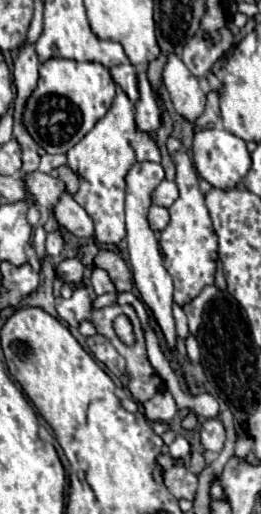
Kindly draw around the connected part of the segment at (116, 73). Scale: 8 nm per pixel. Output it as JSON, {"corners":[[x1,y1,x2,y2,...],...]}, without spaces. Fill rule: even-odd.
{"corners":[[131,63,113,67,111,69,111,77,127,93,127,97,131,101,137,101,137,97,139,97,139,91,137,91,137,69]]}

